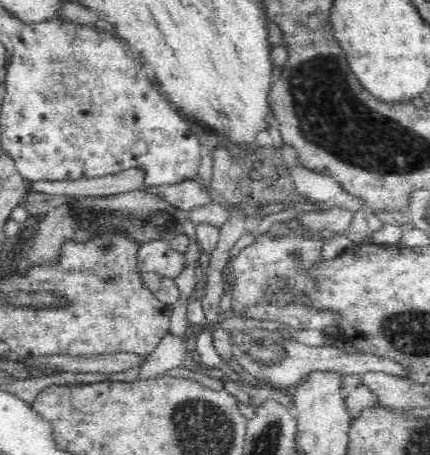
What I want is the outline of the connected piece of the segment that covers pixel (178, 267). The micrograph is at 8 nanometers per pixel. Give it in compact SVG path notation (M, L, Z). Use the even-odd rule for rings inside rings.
M152 239L141 242L138 267L141 272L155 273L175 279L186 269L186 258L171 246L170 240Z

